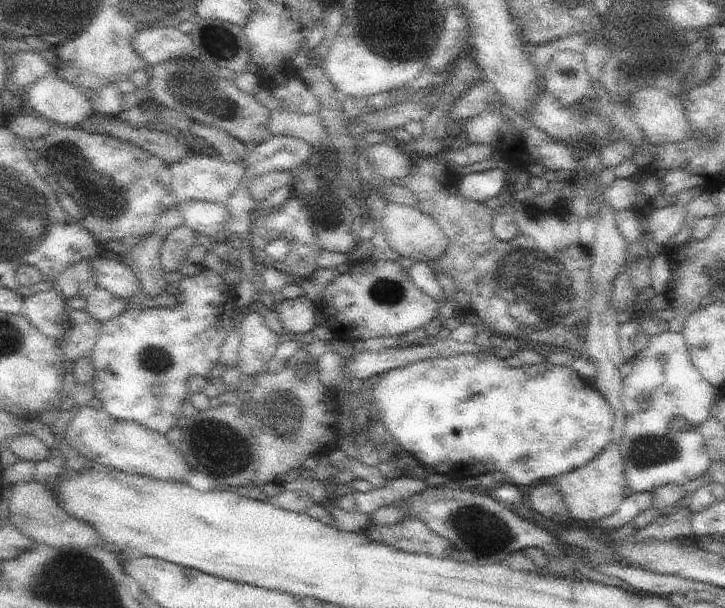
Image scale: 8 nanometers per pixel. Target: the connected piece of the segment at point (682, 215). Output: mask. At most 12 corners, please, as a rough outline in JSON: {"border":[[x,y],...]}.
{"border":[[684,190],[672,206],[648,215],[648,232],[663,247],[690,221],[689,202],[703,193]]}

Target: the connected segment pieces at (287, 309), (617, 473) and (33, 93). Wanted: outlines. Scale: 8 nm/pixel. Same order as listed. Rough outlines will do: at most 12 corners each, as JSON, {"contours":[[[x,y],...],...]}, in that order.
{"contours":[[[306,296],[284,299],[280,320],[288,336],[316,326]],[[619,445],[559,476],[577,522],[614,516],[627,497]],[[55,72],[20,95],[52,123],[77,126],[95,114],[86,92]]]}

